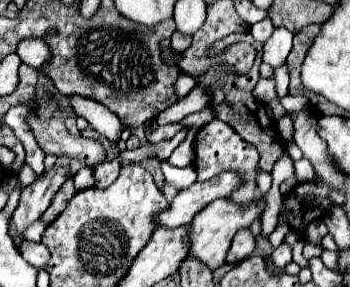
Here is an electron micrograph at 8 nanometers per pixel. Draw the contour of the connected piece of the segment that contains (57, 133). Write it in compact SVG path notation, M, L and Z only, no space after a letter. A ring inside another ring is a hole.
M38 115L26 119L30 131L34 133L36 143L46 155L56 157L70 157L76 159L88 167L96 167L98 163L106 161L104 147L100 141L74 137L66 131L62 119L40 119Z

